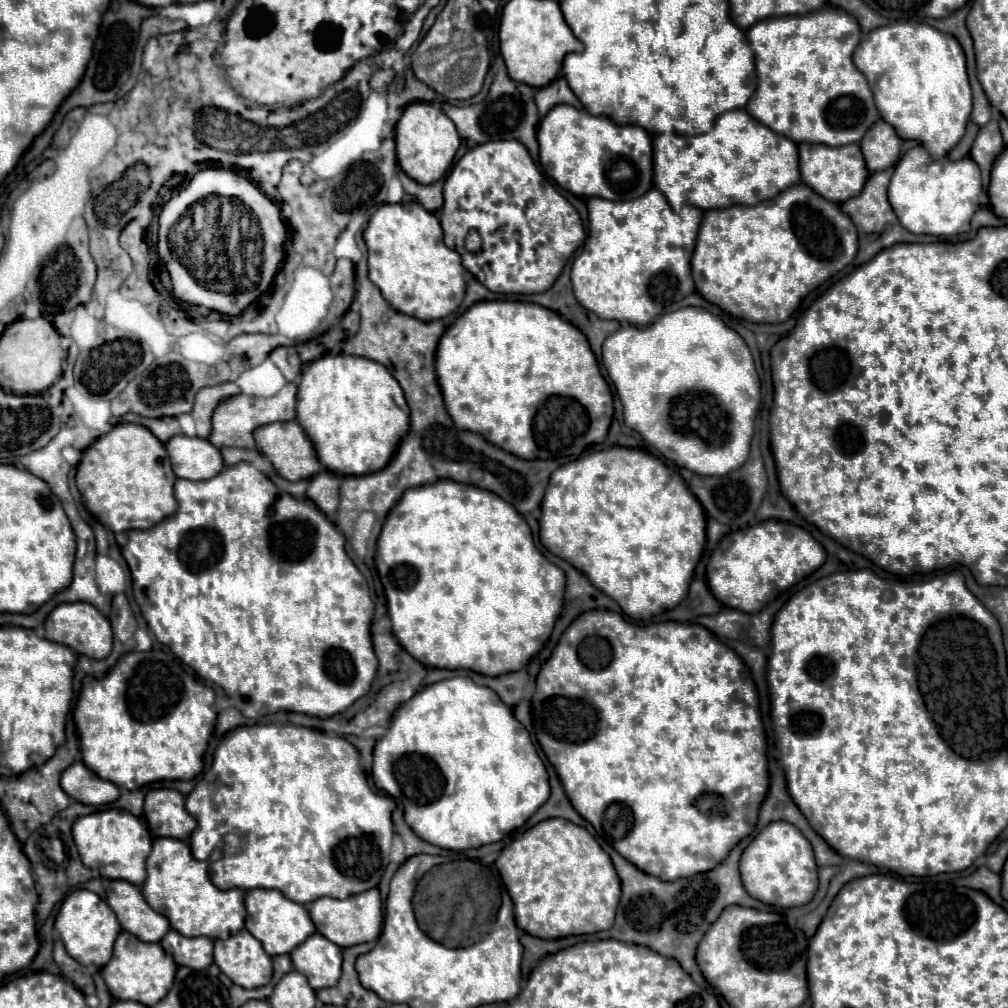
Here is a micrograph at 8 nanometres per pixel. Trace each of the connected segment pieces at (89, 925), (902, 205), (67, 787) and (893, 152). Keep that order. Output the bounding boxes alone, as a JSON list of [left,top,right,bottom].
[[54,889,122,967],[888,145,980,237],[60,761,120,805],[860,119,902,173]]

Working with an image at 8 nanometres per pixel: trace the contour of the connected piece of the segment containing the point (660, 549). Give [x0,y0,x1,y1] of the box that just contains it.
[540,447,706,619]

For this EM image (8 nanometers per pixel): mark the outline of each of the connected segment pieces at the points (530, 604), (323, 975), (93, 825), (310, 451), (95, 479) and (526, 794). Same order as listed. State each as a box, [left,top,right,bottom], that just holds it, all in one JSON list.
[[376,479,566,675],[290,933,342,989],[72,809,152,885],[254,421,322,481],[76,423,178,533],[372,677,550,851]]

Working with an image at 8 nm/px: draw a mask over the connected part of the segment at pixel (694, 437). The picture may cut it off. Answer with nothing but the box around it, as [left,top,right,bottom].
[602,307,760,475]

